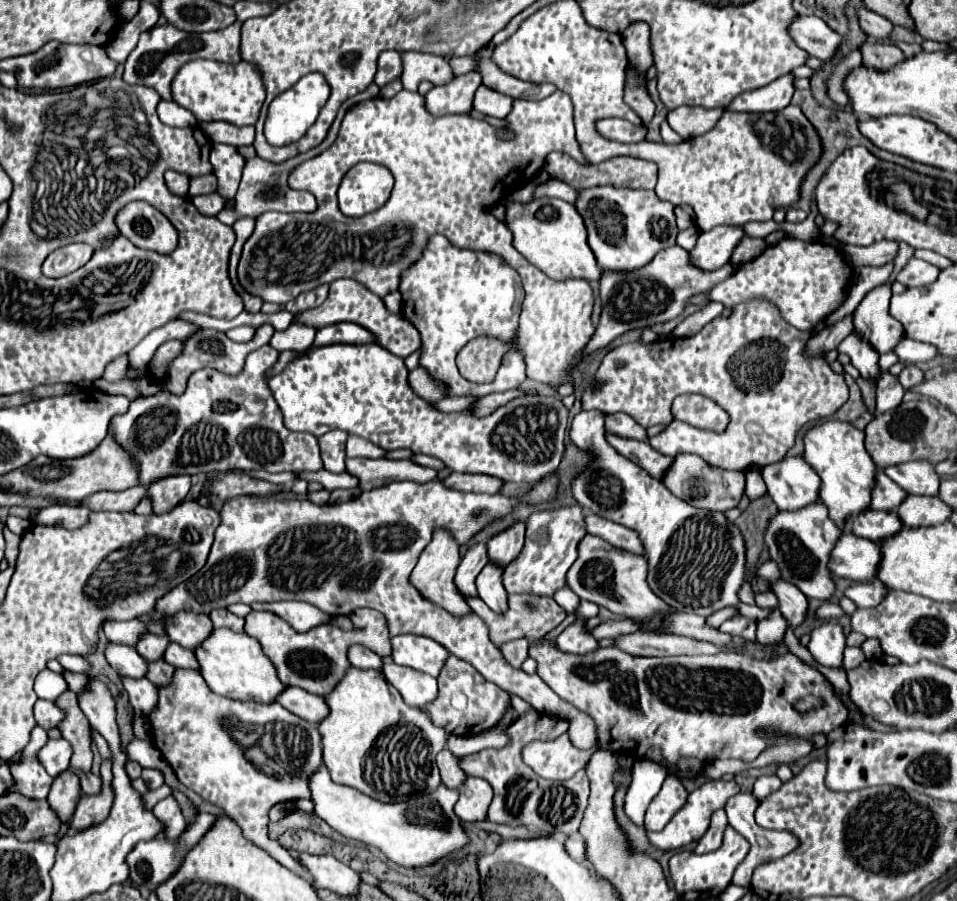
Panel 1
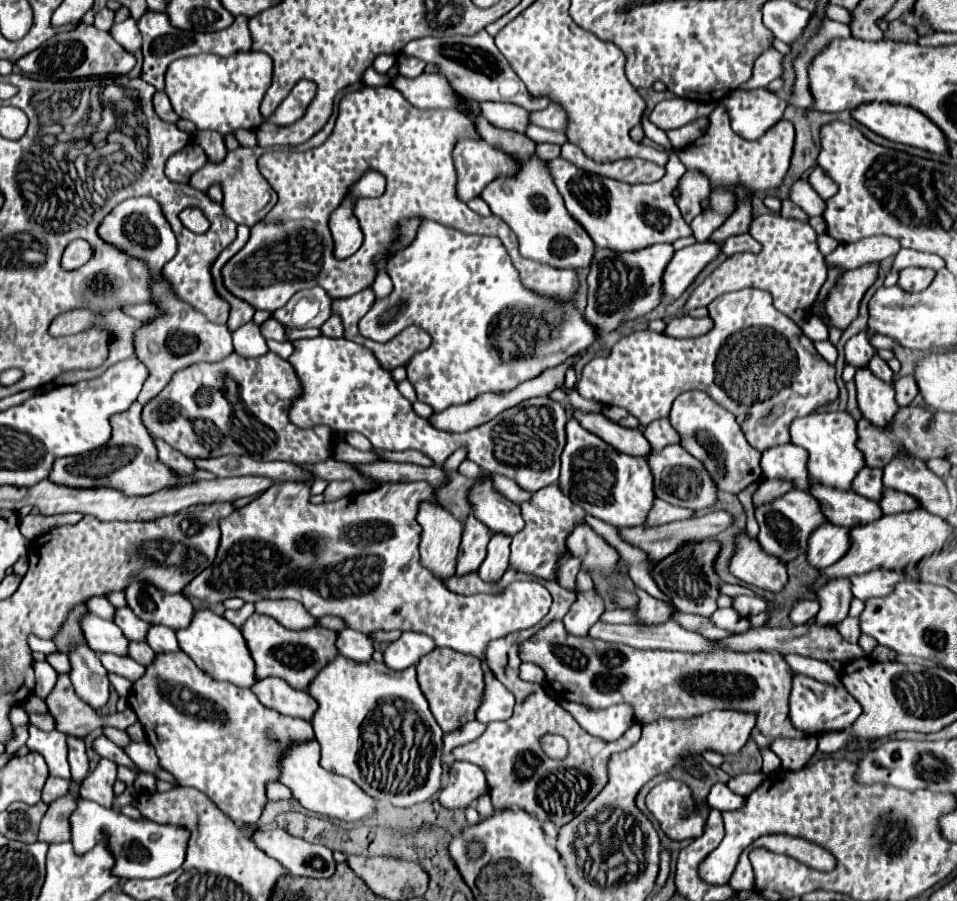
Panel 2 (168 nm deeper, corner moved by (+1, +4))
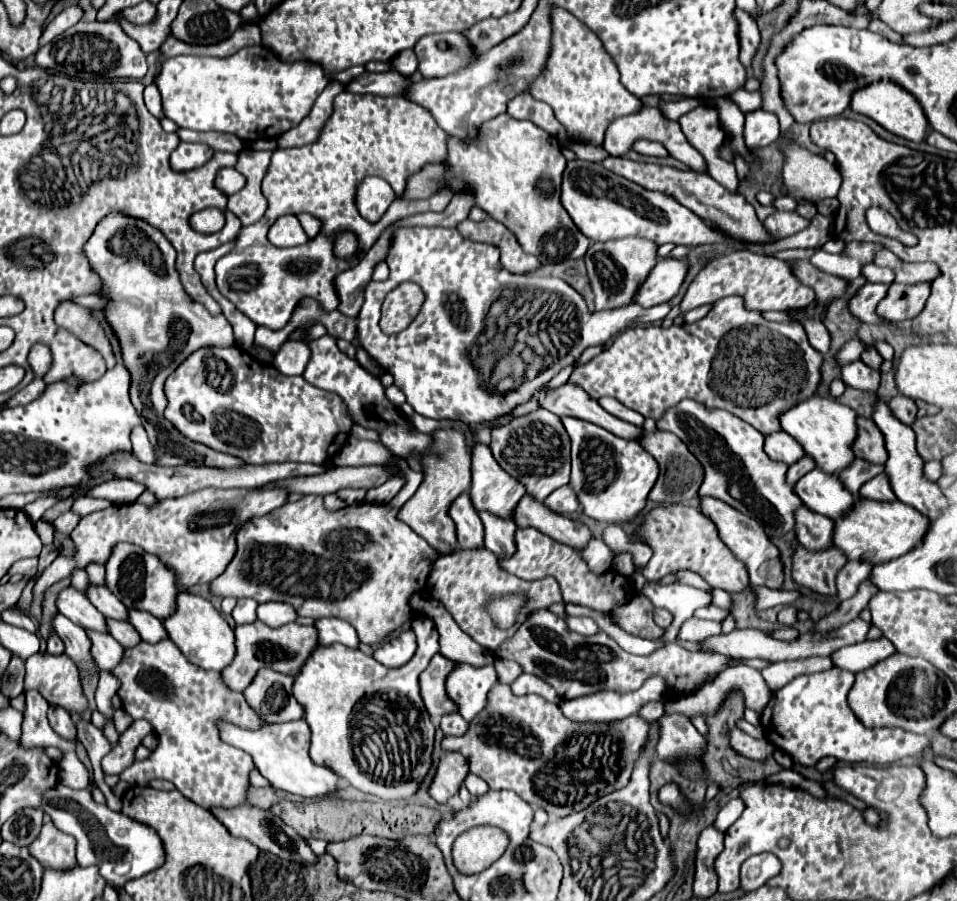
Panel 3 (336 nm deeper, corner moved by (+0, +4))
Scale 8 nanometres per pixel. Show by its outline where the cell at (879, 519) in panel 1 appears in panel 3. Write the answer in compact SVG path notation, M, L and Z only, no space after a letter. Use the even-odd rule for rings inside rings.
M818 468L802 476L794 490L812 512L824 514L832 520L846 516L860 502L860 496L848 492L842 486L840 478L826 474Z

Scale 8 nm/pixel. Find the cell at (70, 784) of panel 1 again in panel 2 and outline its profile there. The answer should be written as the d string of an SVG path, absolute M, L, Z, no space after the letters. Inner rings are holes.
M71 790L67 796L55 800L49 810L45 812L39 828L39 840L47 844L57 842L69 842L69 812L75 810L75 790Z

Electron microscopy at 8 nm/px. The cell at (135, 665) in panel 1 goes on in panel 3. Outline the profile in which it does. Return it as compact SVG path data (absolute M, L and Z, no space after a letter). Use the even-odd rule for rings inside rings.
M72 586L60 592L56 606L58 606L60 614L64 614L68 620L78 624L80 628L108 632L106 618L92 606L92 602L88 602L88 598L84 594L74 590Z

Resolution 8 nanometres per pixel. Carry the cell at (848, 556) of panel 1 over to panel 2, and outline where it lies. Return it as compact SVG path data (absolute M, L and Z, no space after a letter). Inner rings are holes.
M831 522L815 528L807 540L807 560L817 570L835 564L851 548L849 530Z

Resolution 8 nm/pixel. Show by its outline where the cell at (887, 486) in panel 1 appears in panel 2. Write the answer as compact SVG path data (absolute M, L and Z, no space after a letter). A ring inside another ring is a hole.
M865 466L853 480L851 490L855 490L857 494L869 498L869 500L879 500L879 494L883 492L883 482L881 482L883 472L879 468L869 468Z

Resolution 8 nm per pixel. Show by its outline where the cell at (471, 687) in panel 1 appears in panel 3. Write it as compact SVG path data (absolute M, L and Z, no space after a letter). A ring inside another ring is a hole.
M438 652L430 660L430 666L420 674L420 694L422 694L426 710L432 718L432 722L436 724L436 728L438 728L438 722L442 716L458 712L456 702L452 702L452 698L448 698L448 692L444 690L444 680L456 668L456 664L458 662L446 658Z

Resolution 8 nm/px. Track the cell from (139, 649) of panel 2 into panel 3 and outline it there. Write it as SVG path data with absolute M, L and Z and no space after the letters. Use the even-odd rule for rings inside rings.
M108 618L108 630L122 644L122 648L132 648L142 642L142 638L136 634L136 630L130 622L118 622L118 620Z

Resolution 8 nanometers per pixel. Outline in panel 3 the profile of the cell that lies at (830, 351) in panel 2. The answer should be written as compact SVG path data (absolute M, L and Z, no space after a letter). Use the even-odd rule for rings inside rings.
M806 318L806 320L802 322L802 326L804 326L806 334L808 334L810 344L812 344L812 346L814 346L818 352L826 354L826 352L830 350L832 336L830 336L828 328L824 326L824 322L820 322L820 320L808 320L808 318Z

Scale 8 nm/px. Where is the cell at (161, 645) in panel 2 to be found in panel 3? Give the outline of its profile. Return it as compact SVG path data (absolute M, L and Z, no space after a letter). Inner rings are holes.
M130 610L130 624L138 630L138 634L142 636L144 642L154 644L154 642L168 638L164 624L158 618L154 618L152 614L144 614L140 610Z

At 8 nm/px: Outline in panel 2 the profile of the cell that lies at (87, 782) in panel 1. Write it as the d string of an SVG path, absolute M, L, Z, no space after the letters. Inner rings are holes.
M67 736L67 748L69 748L69 764L71 764L71 778L81 784L83 778L89 774L89 762L85 754L85 744L81 738Z

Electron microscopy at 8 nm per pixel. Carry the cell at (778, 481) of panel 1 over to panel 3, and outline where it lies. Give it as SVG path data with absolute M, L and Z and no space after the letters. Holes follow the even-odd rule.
M776 432L766 436L766 444L764 444L764 452L768 454L768 458L776 460L776 462L784 462L784 464L794 464L804 456L802 446L788 436L786 432Z

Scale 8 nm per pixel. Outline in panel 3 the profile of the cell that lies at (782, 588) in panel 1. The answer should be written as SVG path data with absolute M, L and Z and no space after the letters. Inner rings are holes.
M710 496L702 498L702 512L716 524L722 542L732 550L732 554L740 562L744 562L752 586L768 586L768 588L780 588L782 586L784 572L782 572L782 564L778 564L780 562L780 552L768 540L768 536L764 534L764 530L762 530L760 524L756 524L746 514L740 514L732 506L724 504L722 500L716 500L716 498L710 498Z

